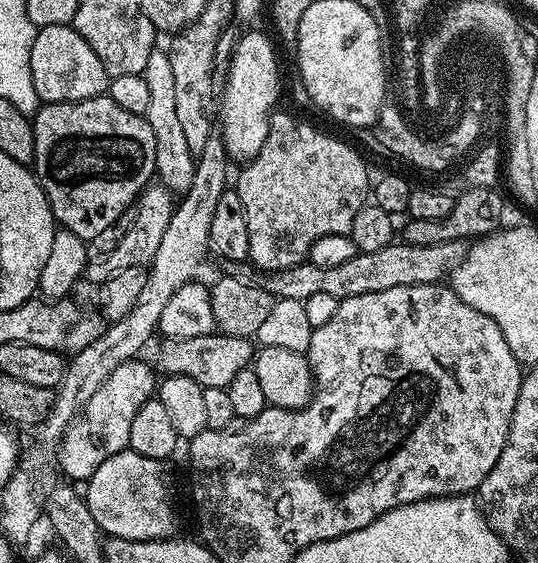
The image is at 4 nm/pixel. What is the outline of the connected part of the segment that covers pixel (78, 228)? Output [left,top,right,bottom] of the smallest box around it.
[32,93,156,241]

